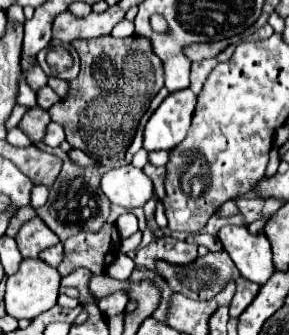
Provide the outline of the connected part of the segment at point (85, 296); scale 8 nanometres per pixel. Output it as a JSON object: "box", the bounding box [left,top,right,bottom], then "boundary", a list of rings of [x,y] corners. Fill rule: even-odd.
{"box":[62,269,94,303],"boundary":[[[74,269],[70,275],[62,277],[62,285],[76,289],[80,293],[80,303],[90,303],[94,301],[94,295],[88,291],[88,279],[90,279],[90,271]]]}

